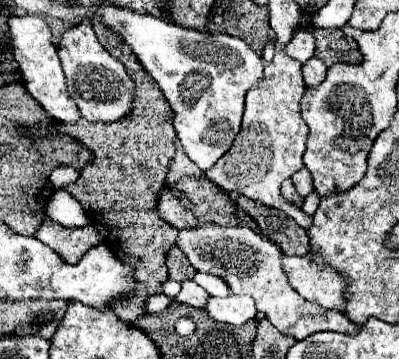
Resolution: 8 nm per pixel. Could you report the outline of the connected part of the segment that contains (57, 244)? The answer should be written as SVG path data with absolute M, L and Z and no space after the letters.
M47 218L39 230L35 232L35 238L53 248L65 262L79 262L83 258L83 252L89 248L101 244L107 236L105 226L85 226L85 228L67 228L59 222Z

